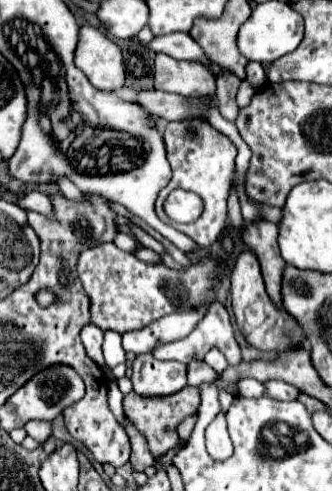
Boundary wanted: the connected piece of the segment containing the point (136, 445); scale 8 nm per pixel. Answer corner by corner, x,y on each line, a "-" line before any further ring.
125,421
125,429
127,429
129,439
131,439
131,459
129,459
129,463
131,463
133,471
143,473
147,465
153,465
153,455
147,447
145,437
131,425
131,421

